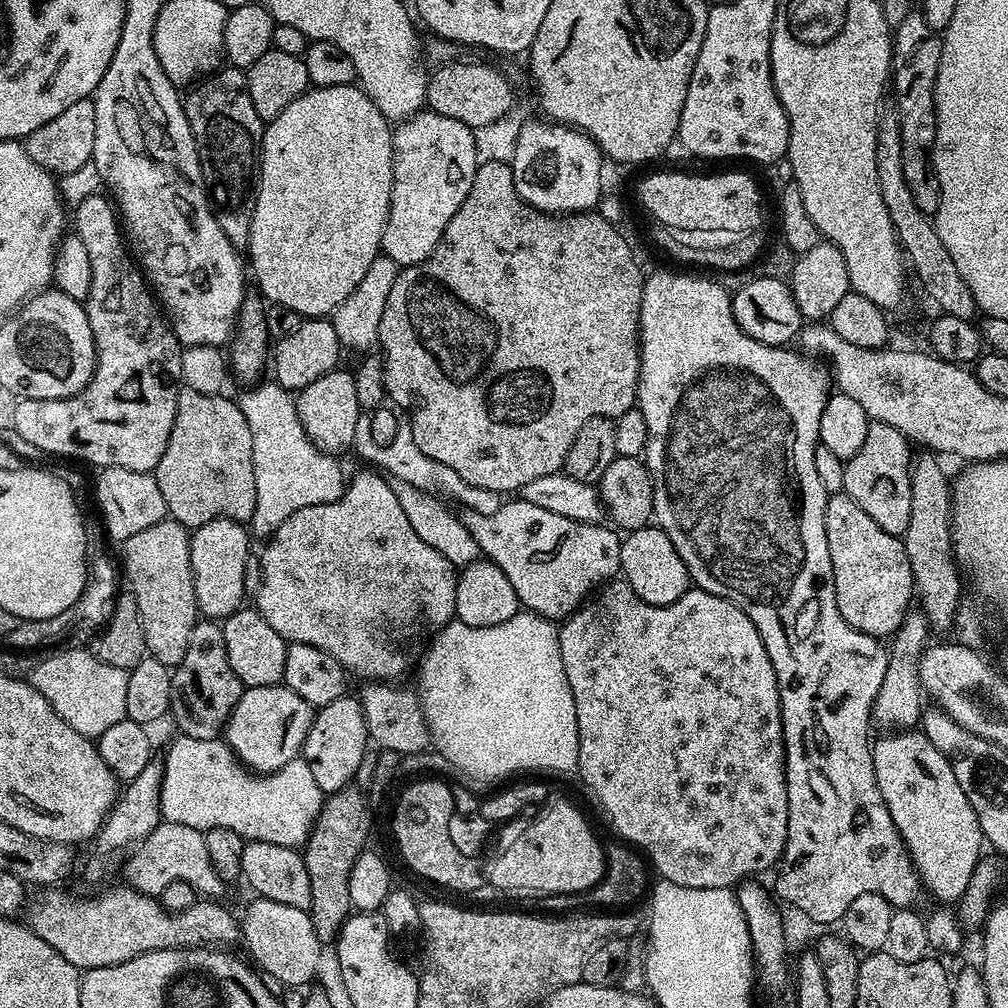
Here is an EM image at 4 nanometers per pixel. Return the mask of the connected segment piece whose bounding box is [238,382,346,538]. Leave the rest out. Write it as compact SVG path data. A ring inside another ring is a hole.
M275 382L257 383L243 389L238 403L250 426L254 442L254 490L256 505L250 521L253 537L270 538L298 510L334 502L344 493L346 475L335 455L322 451L308 437L298 418L296 396Z

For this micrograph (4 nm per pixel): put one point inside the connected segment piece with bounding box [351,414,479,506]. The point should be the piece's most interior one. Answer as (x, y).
(402, 459)

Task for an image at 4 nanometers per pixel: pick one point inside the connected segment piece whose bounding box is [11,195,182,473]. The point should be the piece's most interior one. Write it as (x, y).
(122, 419)

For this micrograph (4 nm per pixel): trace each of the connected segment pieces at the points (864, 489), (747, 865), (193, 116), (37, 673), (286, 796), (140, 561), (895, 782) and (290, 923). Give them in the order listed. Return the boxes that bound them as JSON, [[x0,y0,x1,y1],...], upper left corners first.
[[844,423,914,537],[559,578,788,889],[183,67,265,249],[30,648,128,738],[160,735,326,849],[119,518,198,666],[872,730,986,905],[242,898,322,988]]

